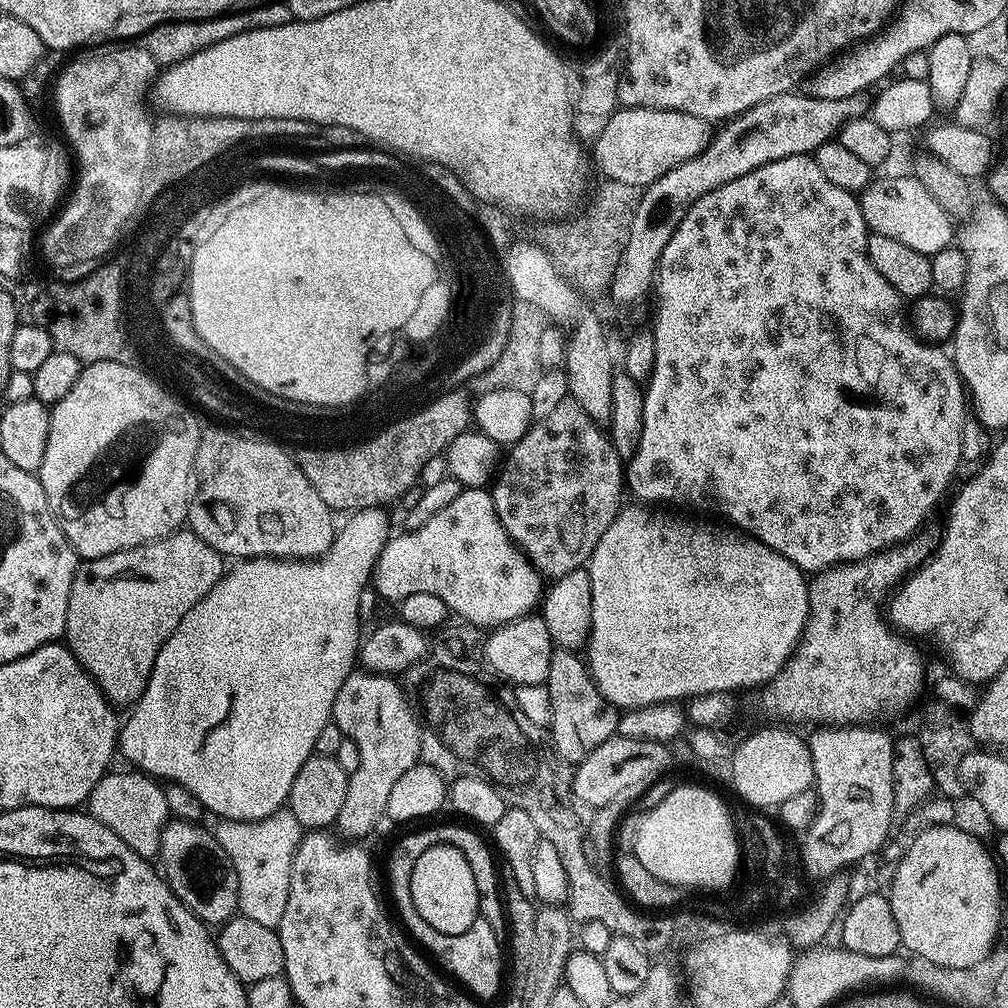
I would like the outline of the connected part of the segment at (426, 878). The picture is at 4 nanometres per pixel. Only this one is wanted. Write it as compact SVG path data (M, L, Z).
M439 844L418 862L414 862L414 874L410 878L410 894L414 898L414 906L434 930L442 934L462 934L468 932L470 926L480 916L480 891L474 882L474 873L470 870L470 862L462 854L460 848L452 844Z

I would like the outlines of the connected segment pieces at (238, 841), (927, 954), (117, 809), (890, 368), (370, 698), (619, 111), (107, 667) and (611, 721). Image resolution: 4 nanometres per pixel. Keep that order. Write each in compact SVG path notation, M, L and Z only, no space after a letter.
M285 806L261 820L220 820L217 825L214 828L215 838L238 874L239 915L254 918L254 922L262 922L262 926L279 929L286 910L286 898L290 898L291 867L302 837L298 818L294 818L292 809Z
M947 824L944 827L934 827L922 834L911 837L910 843L905 847L903 858L891 873L892 889L887 889L886 895L890 902L890 910L894 912L894 922L898 922L898 934L900 935L901 945L905 949L909 948L907 951L913 957L924 958L927 962L932 962L939 966L974 967L976 963L986 959L994 948L994 943L992 942L996 938L996 931L1000 928L1000 879L1002 879L1002 876L998 871L998 864L994 859L993 853L989 849L988 853L970 833L963 832L962 829L956 827L952 824Z
M109 770L98 786L94 786L86 801L86 811L89 816L102 822L102 826L114 830L114 834L118 834L118 838L134 850L134 854L145 858L159 857L162 832L170 819L165 789L153 777L139 770L116 771Z
M787 156L778 158L778 162L766 162L766 166L758 166L750 170L750 174L742 174L742 178L734 178L734 182L726 182L726 186L718 186L718 190L710 190L710 194L702 194L690 206L686 218L678 222L678 230L666 242L666 250L662 250L660 261L656 267L654 281L654 296L656 292L656 313L652 316L650 329L654 338L654 362L651 376L644 388L642 402L642 430L636 449L626 460L626 488L629 493L637 496L637 501L652 506L655 500L664 504L685 504L688 508L709 508L729 520L729 525L735 526L741 533L747 534L754 540L760 540L770 550L782 554L794 566L798 566L805 574L815 574L825 568L834 568L837 564L851 564L854 560L865 560L893 546L903 545L924 524L924 519L936 508L936 503L944 496L948 487L953 487L952 479L956 476L956 467L960 464L960 447L964 444L964 408L966 412L966 389L961 381L960 373L956 371L951 355L943 347L922 342L921 338L910 327L906 319L906 300L874 270L868 257L868 237L870 229L864 220L864 209L861 201L853 193L842 190L842 186L834 186L826 174L818 170L818 162L811 156Z
M353 670L342 682L342 690L338 690L338 698L334 698L332 707L332 720L342 730L342 734L358 746L358 770L354 770L348 777L346 786L346 802L342 802L342 810L338 814L335 827L341 828L343 835L348 838L360 838L367 832L372 832L388 814L390 790L394 782L410 770L420 760L420 722L413 705L404 697L400 689L399 679L388 674L369 672L367 670Z
M617 107L599 125L600 133L592 144L591 163L601 176L613 184L625 184L629 190L643 190L666 170L682 166L712 141L714 128L709 121L694 118L678 110Z
M177 530L160 540L151 540L148 544L134 546L130 550L122 550L118 554L106 554L102 558L84 560L77 567L74 582L70 586L70 606L66 610L66 643L72 649L72 653L76 655L77 662L96 679L97 686L103 690L113 705L131 706L144 695L146 686L150 682L150 674L154 670L154 662L158 658L162 646L170 638L170 634L174 634L174 630L178 630L178 622L182 622L182 618L186 618L186 614L190 614L192 607L202 598L206 598L206 594L210 594L210 590L214 590L214 586L223 578L225 571L225 557L214 551L207 542L198 538L191 530Z
M553 647L550 654L550 674L546 687L550 694L550 743L561 761L575 766L586 759L602 742L617 735L616 723L621 713L613 708L596 688L583 655L575 656L571 647Z

